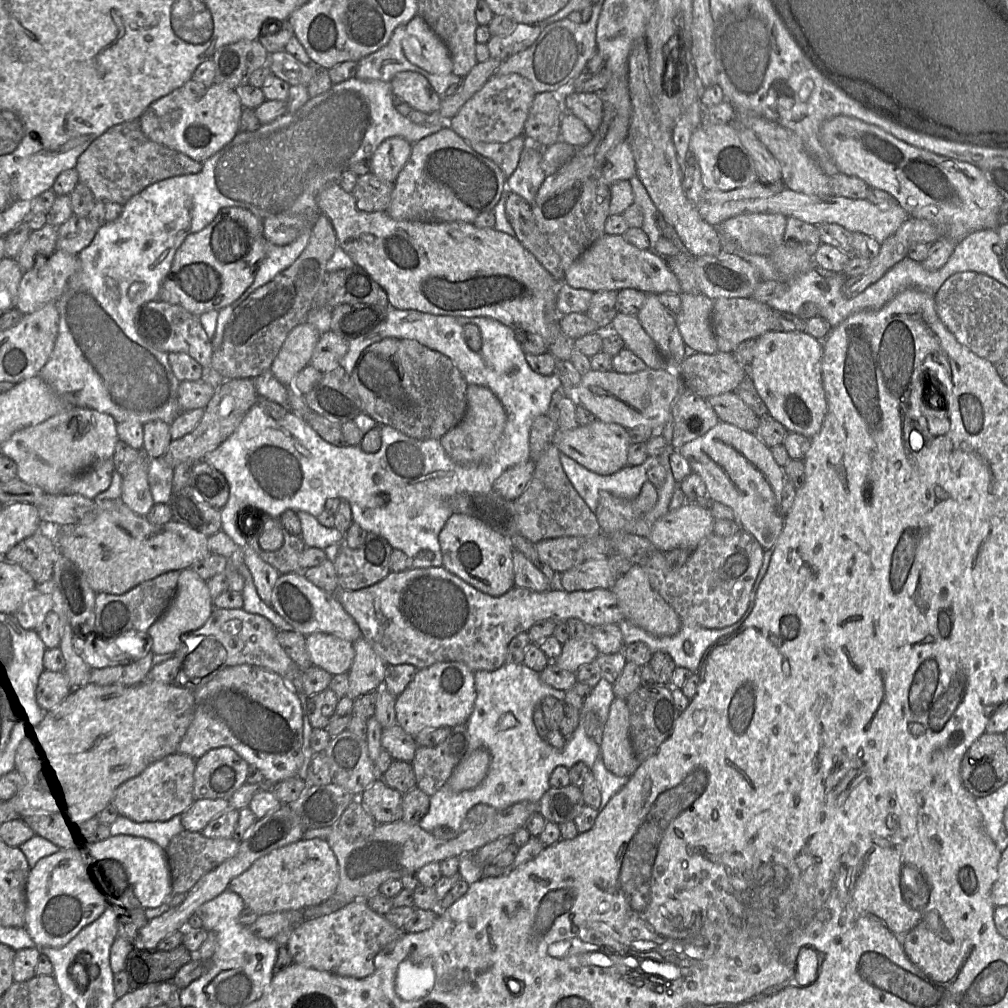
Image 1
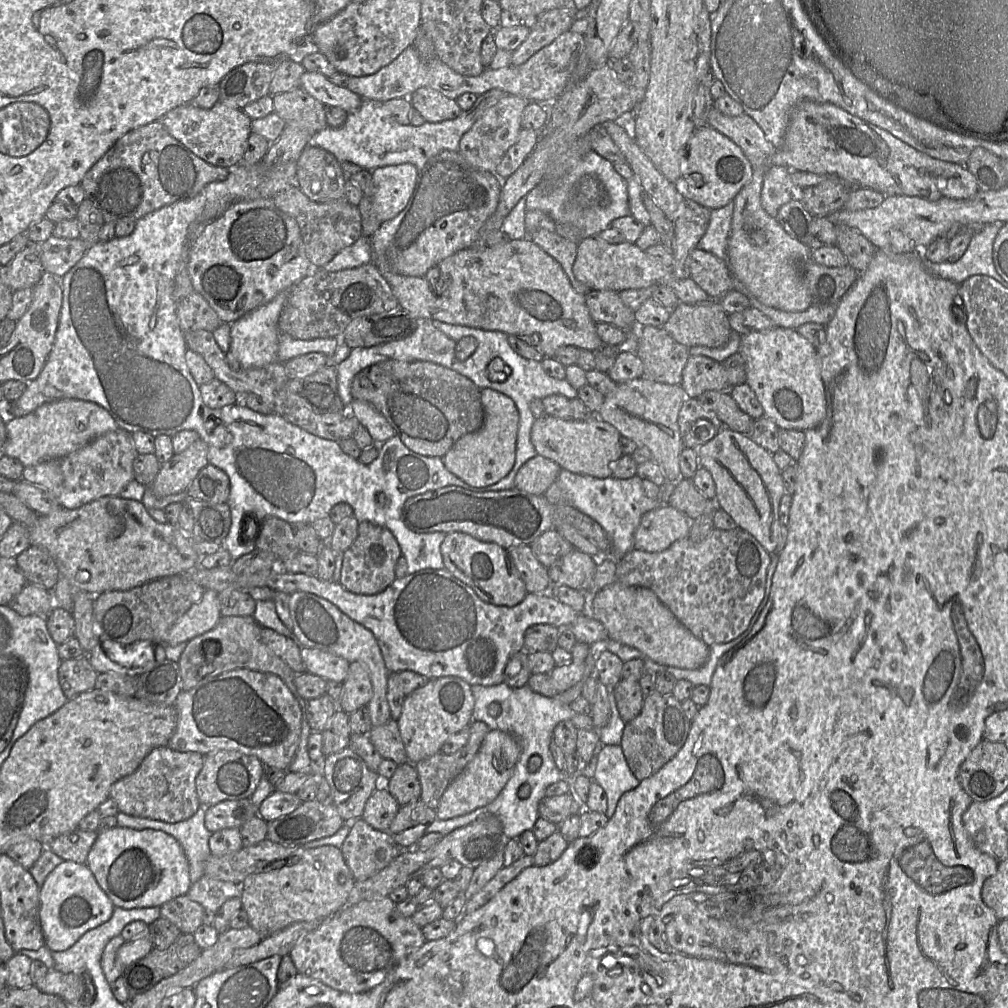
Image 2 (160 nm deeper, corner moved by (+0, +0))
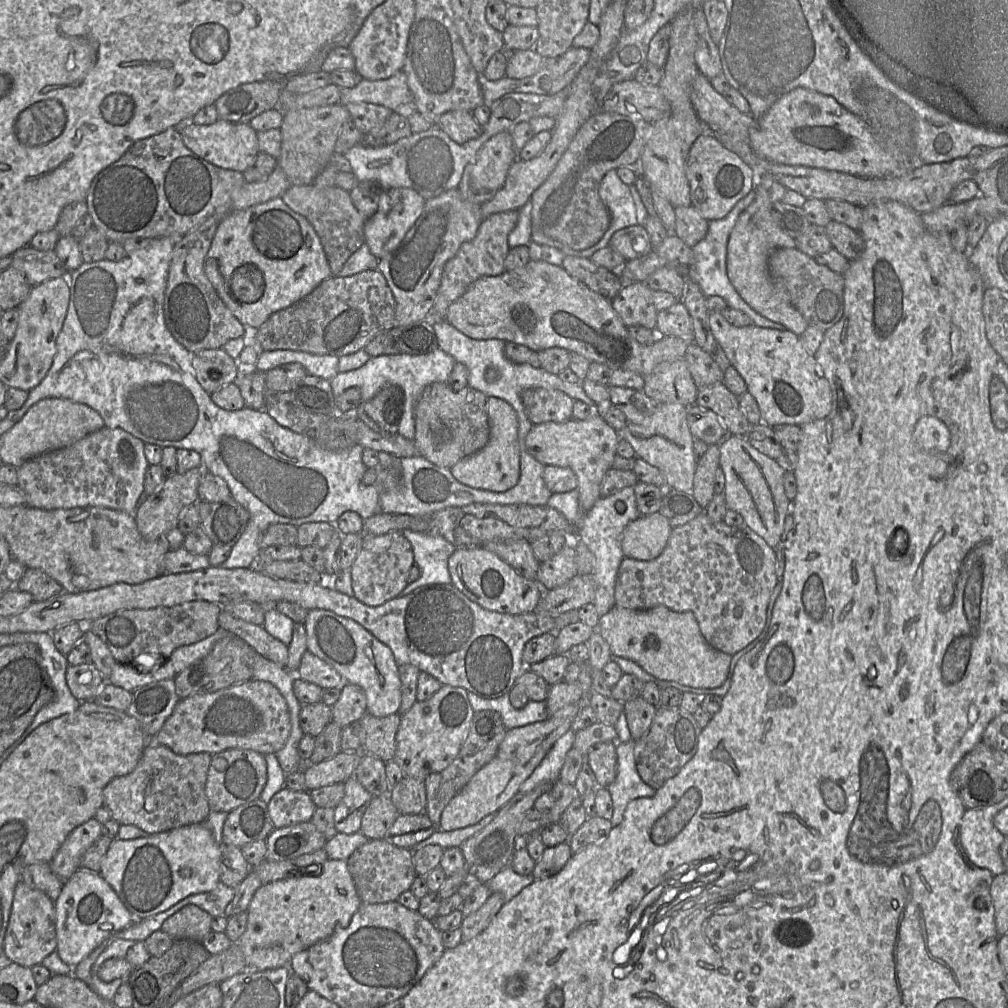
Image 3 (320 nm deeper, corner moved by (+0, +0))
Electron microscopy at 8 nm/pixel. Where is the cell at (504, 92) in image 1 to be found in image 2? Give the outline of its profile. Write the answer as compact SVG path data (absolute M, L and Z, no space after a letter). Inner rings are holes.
M507 94L488 108L460 139L459 152L465 160L476 168L494 173L507 150L518 140L521 116L528 103L520 96Z

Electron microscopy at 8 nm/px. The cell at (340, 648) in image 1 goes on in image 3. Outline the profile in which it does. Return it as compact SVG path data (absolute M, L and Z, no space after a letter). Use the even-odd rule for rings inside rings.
M310 651L303 654L295 677L316 684L322 689L342 688L343 684L346 683L333 666Z

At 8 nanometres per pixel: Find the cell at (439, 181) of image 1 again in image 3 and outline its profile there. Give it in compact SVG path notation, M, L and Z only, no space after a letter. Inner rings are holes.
M458 188L425 201L420 216L399 245L378 259L377 270L384 276L396 303L394 326L426 318L440 286L445 263L464 242L475 237L482 221L481 205L465 200Z

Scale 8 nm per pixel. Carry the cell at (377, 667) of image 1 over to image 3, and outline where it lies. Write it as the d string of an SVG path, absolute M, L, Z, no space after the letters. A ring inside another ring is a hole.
M344 683L340 698L331 708L332 722L343 729L367 713L366 695L361 687Z

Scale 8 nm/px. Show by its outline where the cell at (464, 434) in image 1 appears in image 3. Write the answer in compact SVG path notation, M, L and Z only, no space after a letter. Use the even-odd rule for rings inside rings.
M490 396L487 398L490 437L487 444L477 452L465 456L449 470L460 483L472 488L503 492L514 487L520 478L520 452L518 442L518 416L507 401Z

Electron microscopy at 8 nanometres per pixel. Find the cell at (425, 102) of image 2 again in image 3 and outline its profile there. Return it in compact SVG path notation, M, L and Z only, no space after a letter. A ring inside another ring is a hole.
M466 110L449 111L440 116L436 125L444 131L453 141L462 144L476 139L482 134L480 126L471 112Z

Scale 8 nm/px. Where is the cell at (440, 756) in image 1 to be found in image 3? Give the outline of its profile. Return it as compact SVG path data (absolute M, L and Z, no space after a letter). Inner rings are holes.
M499 731L481 751L474 755L457 757L444 770L433 773L425 779L426 814L437 828L447 804L495 757L505 733L506 731Z

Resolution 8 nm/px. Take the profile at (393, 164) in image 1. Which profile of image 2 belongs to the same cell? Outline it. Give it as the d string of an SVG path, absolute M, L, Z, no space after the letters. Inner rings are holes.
M404 163L376 168L371 174L373 210L383 223L395 218L407 206L416 184L417 169L413 164Z

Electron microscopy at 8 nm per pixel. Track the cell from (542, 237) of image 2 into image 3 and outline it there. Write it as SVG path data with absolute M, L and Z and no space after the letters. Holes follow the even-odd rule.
M565 255L562 267L572 277L608 299L615 297L624 286L618 275L602 266L596 265L591 258Z

